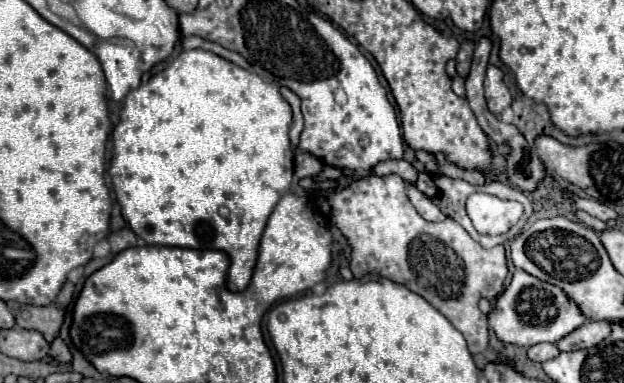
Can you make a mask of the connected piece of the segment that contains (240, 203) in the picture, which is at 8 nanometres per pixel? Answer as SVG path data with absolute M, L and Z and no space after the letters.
M190 49L178 55L164 71L154 75L146 85L140 85L138 89L130 91L124 99L124 107L120 111L120 121L112 131L112 159L110 159L110 169L108 173L112 175L112 187L116 193L116 201L122 207L122 217L130 225L130 229L144 239L148 245L166 245L166 247L190 247L190 249L216 249L228 255L230 267L228 267L228 279L226 287L234 293L240 293L248 287L252 269L256 265L258 257L258 245L262 231L266 227L266 221L280 201L282 195L288 193L290 183L292 183L292 173L294 173L294 163L292 163L292 149L290 149L290 139L288 139L288 129L292 123L292 109L280 95L280 91L262 81L256 73L250 73L210 51L204 49Z

